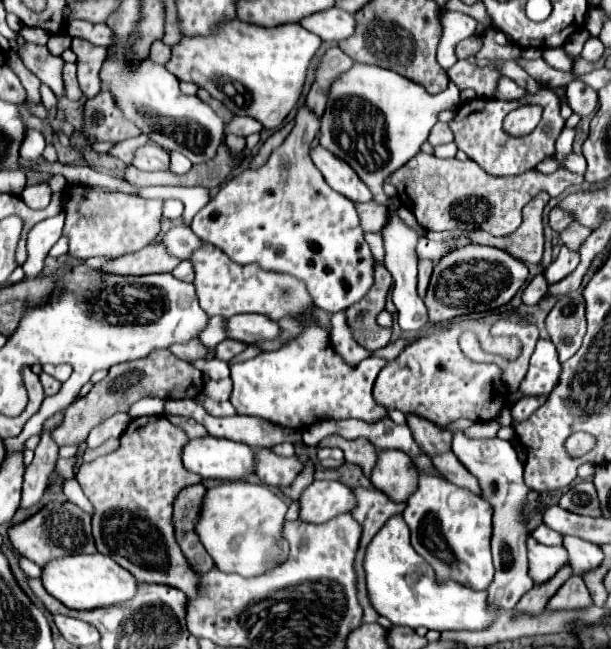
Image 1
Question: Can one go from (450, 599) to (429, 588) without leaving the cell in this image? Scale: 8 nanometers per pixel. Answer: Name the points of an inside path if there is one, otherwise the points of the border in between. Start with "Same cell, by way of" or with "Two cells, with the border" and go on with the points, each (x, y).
Same cell, by way of (438, 600)

